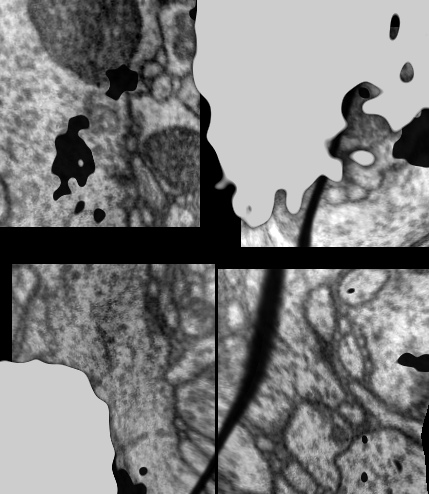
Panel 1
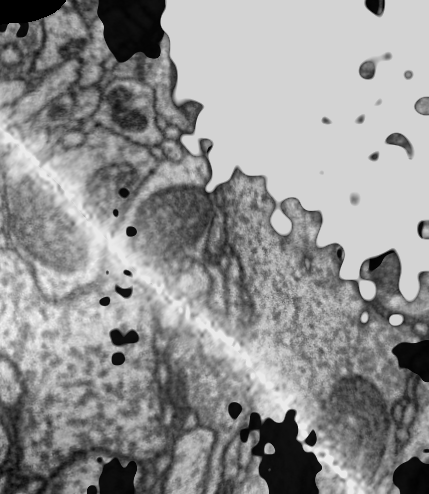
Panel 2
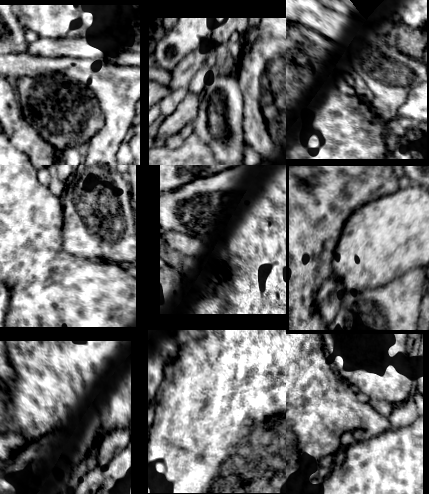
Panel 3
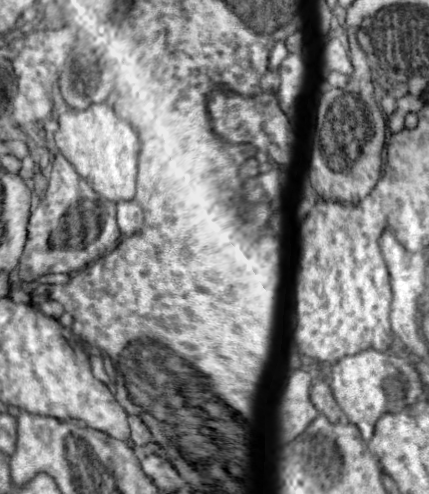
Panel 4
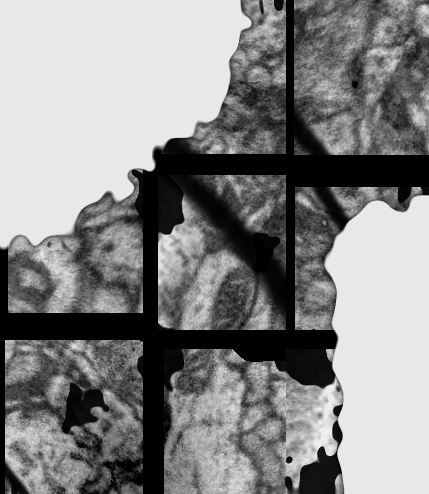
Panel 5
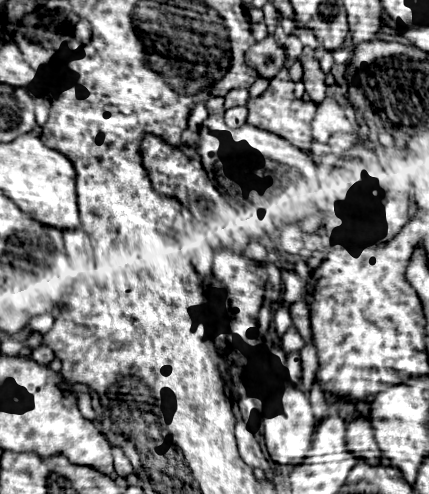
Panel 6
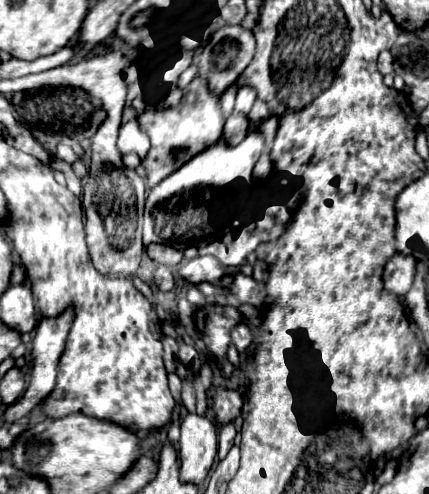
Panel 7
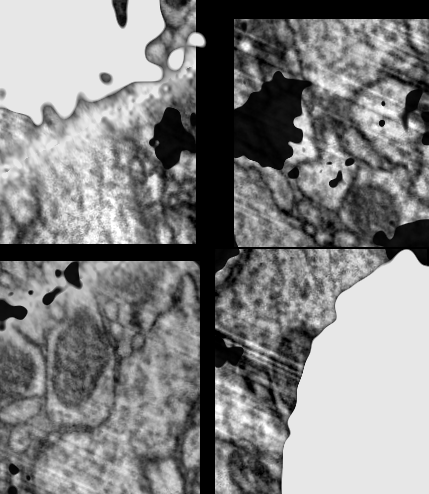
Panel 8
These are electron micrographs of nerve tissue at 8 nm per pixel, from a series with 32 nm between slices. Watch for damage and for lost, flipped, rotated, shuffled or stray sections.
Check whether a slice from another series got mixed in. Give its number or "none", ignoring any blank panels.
5

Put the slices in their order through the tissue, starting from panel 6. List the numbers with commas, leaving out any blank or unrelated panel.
6, 4, 7, 8, 3, 1, 2

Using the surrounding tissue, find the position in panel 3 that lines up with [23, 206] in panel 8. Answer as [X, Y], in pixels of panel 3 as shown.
[326, 304]

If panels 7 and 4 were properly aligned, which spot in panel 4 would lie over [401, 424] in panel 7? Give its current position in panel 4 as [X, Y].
[86, 324]

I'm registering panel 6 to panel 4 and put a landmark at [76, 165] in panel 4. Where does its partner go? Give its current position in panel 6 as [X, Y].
[5, 193]

